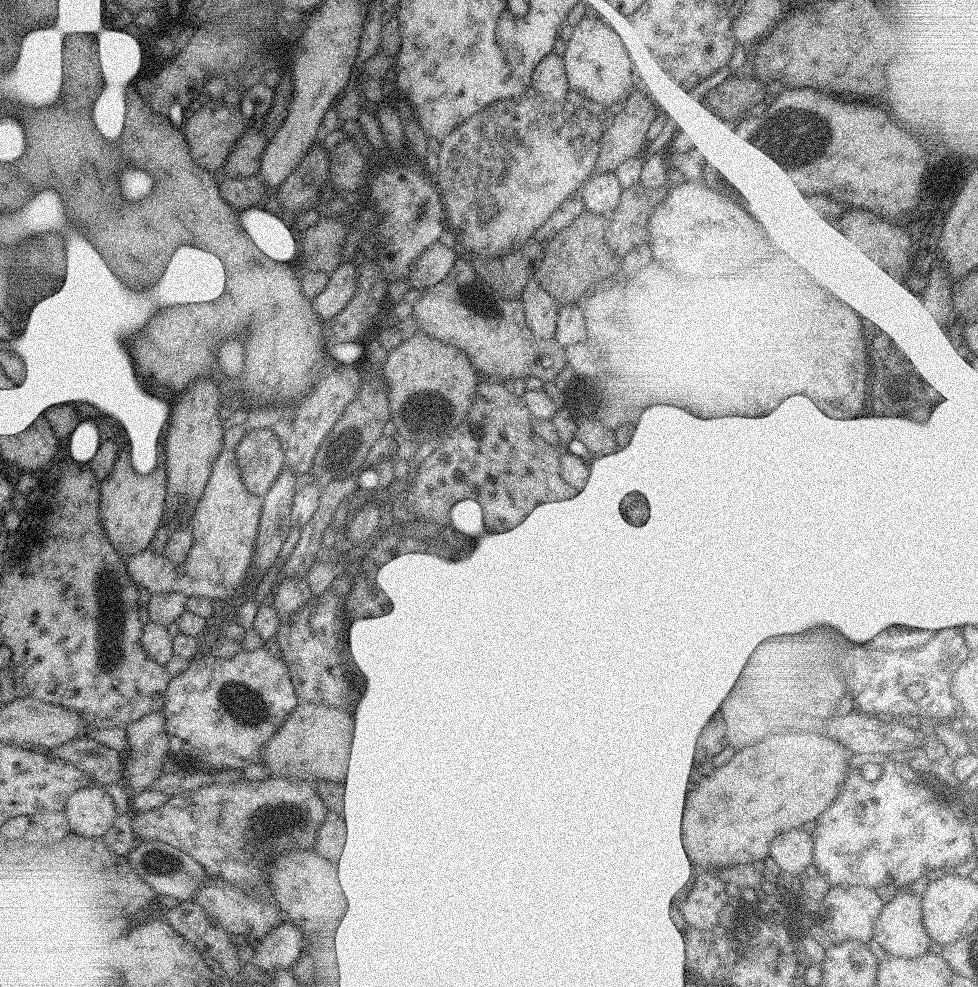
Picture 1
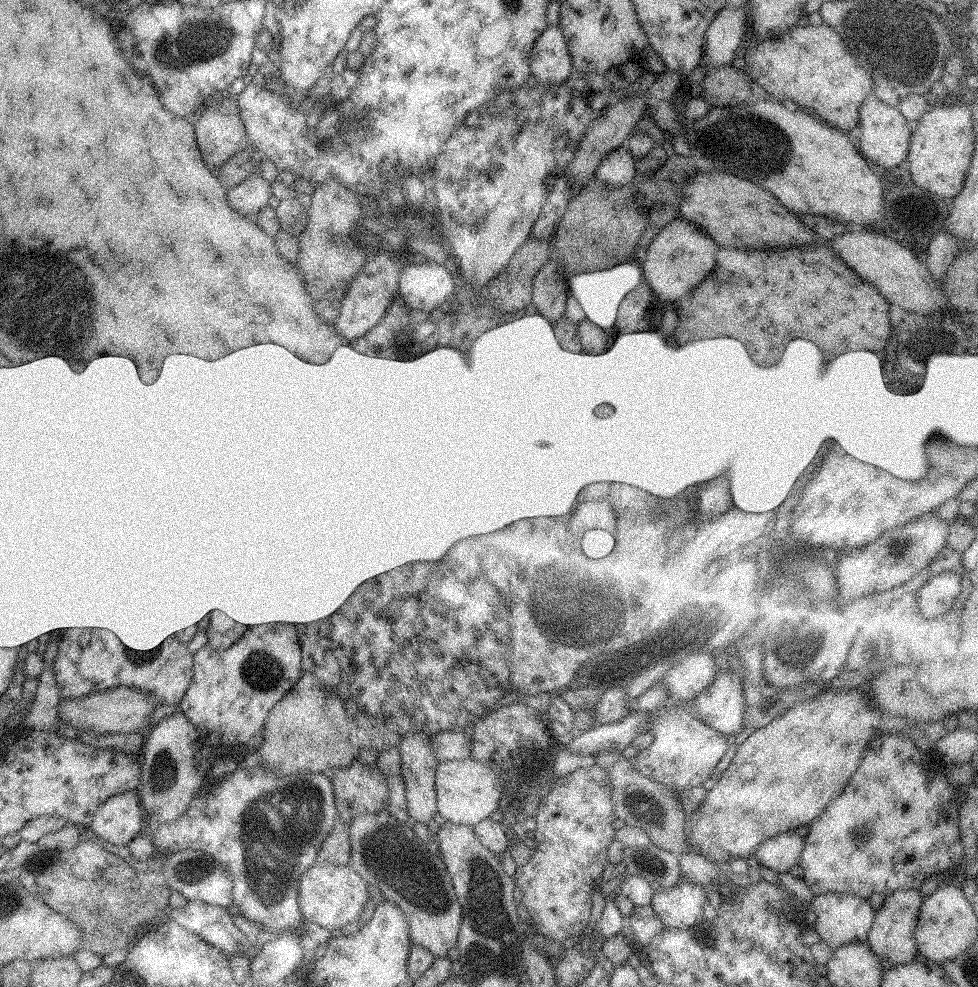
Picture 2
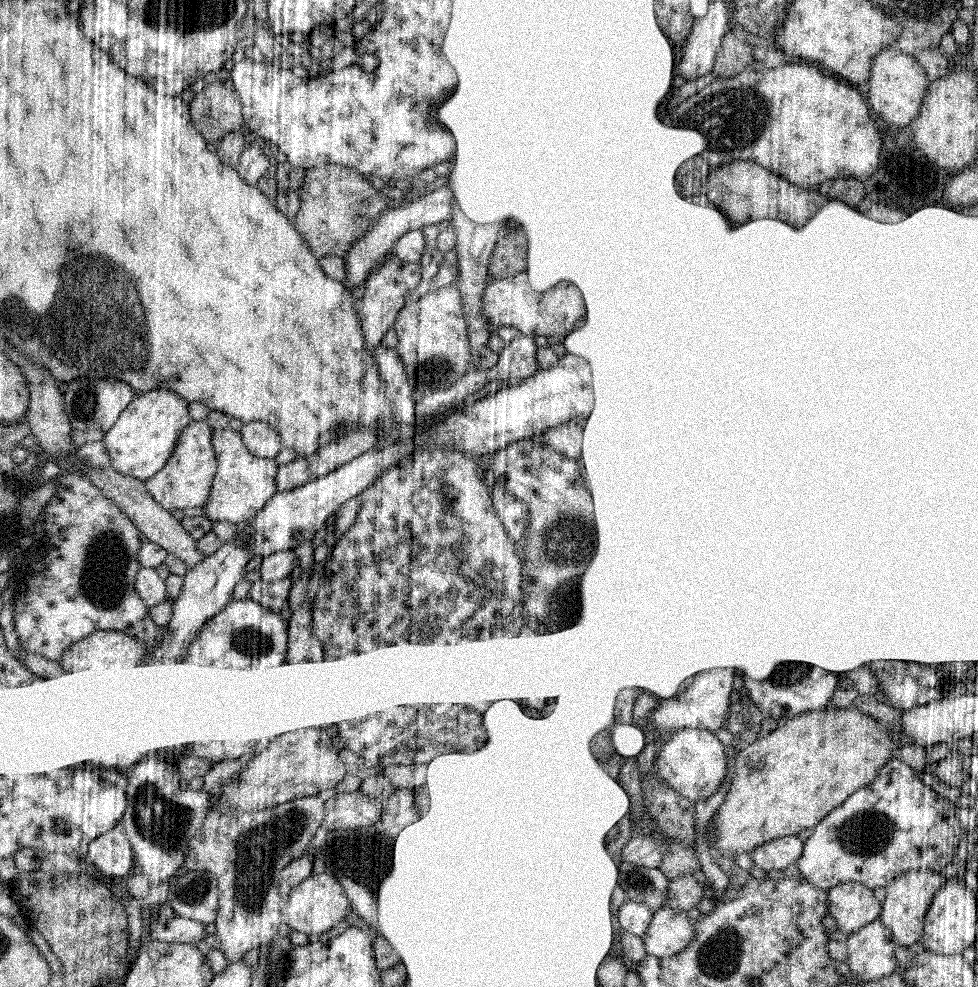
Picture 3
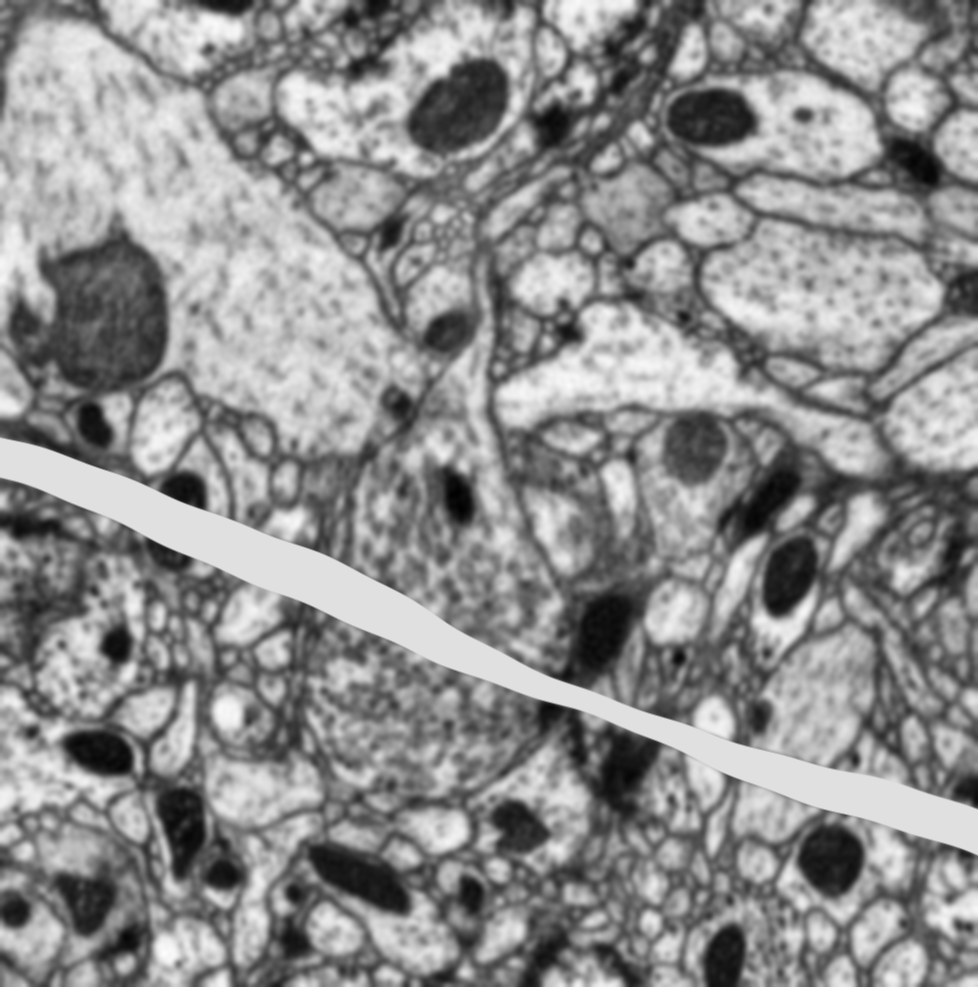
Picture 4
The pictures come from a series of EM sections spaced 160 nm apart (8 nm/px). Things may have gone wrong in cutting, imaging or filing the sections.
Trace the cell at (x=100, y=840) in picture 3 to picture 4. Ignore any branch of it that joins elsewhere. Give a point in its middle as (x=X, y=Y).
(x=131, y=821)

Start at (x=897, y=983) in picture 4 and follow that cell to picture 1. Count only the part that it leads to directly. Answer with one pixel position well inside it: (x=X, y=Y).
(x=954, y=907)

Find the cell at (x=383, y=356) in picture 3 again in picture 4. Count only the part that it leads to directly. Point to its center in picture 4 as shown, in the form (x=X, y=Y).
(x=393, y=237)

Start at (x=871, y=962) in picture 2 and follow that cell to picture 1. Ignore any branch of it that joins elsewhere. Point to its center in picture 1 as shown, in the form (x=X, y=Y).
(x=852, y=967)

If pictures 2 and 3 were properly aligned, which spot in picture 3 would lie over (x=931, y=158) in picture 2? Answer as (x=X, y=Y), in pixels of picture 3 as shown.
(x=936, y=107)

